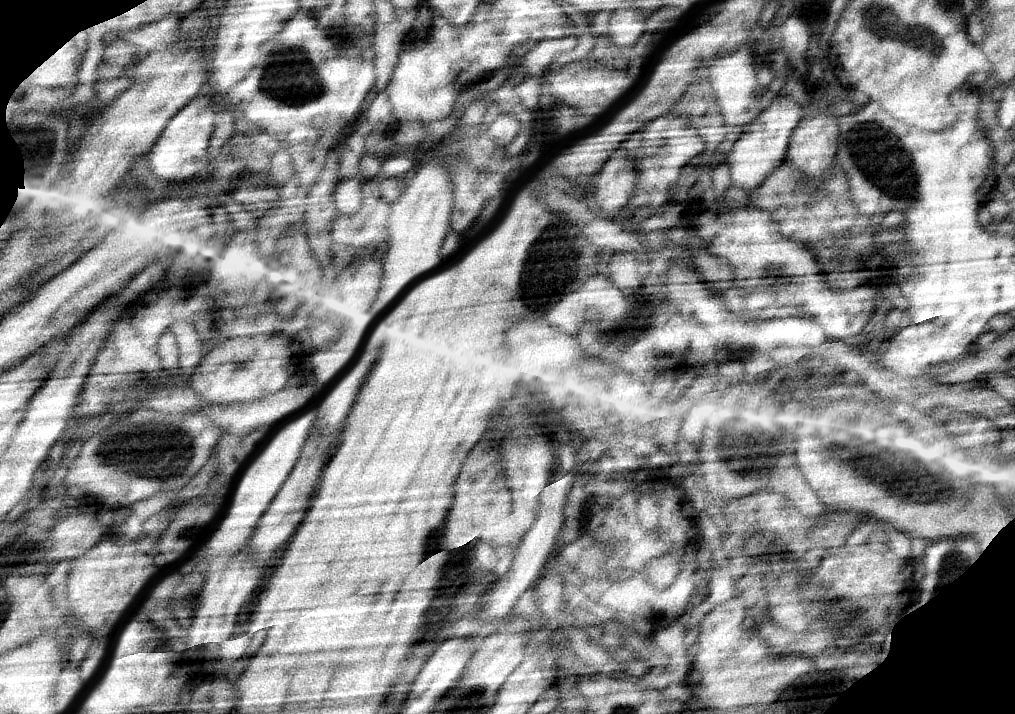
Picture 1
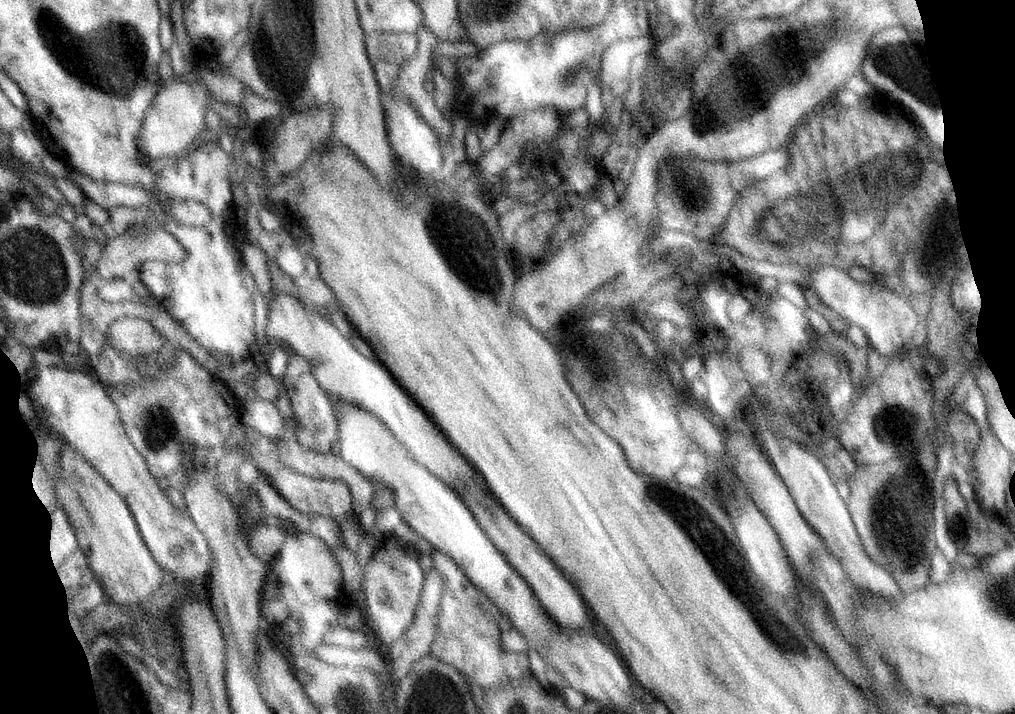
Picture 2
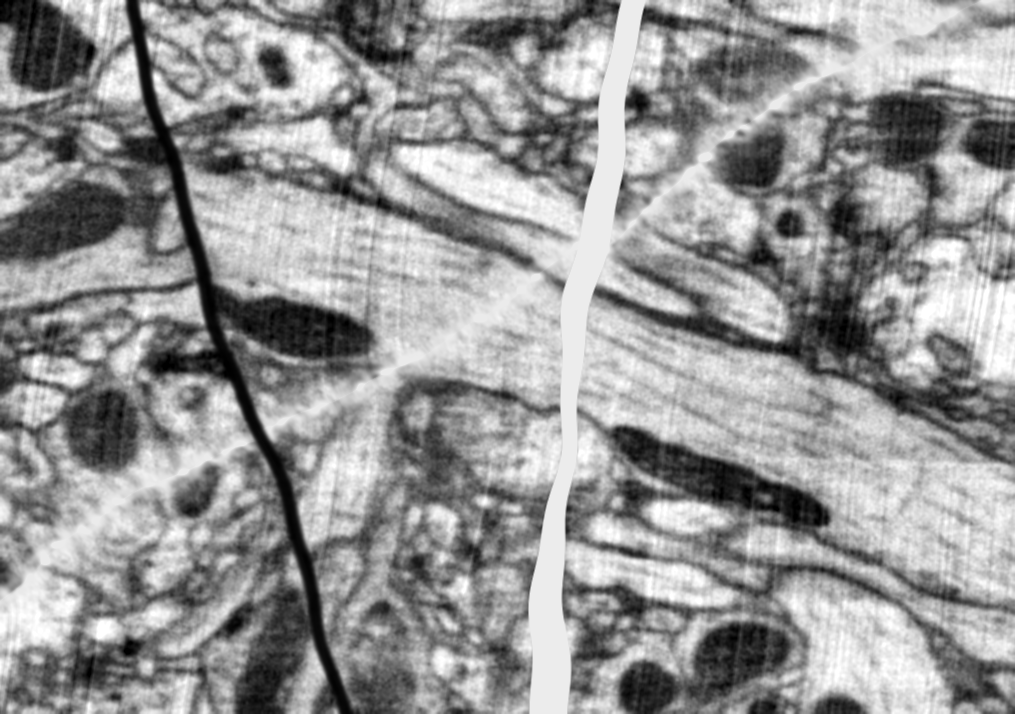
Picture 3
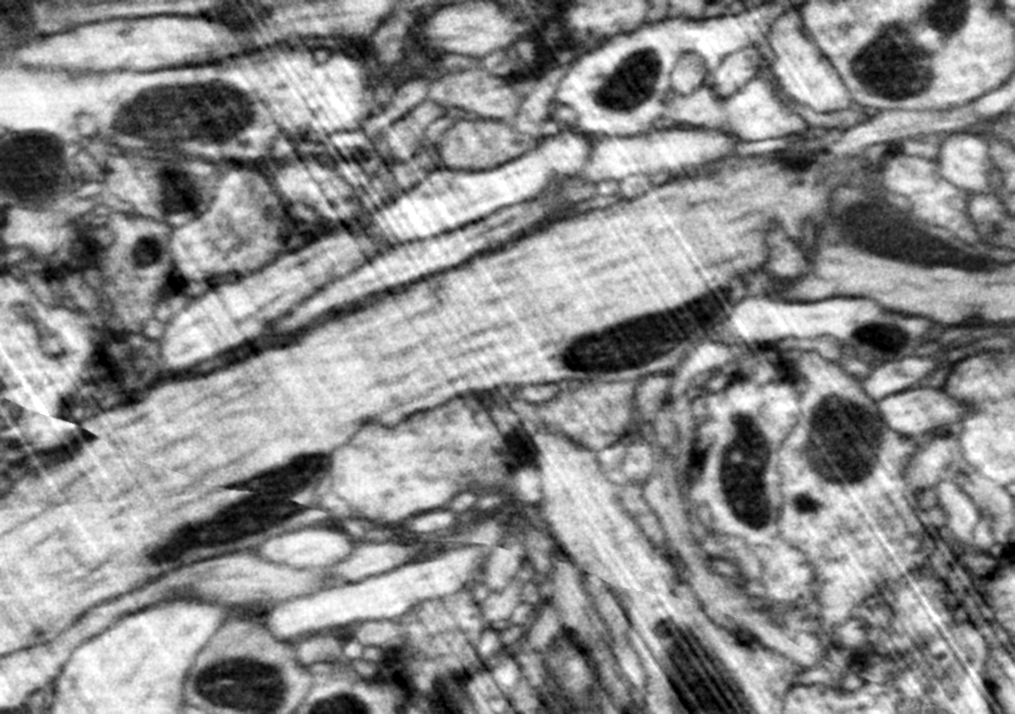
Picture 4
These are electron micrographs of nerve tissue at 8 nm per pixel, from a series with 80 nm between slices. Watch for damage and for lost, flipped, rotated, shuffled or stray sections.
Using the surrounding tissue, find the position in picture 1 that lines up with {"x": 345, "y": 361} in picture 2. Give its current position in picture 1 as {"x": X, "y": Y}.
{"x": 429, "y": 227}

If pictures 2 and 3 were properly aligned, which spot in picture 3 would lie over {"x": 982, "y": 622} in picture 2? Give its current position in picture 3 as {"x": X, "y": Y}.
{"x": 856, "y": 701}

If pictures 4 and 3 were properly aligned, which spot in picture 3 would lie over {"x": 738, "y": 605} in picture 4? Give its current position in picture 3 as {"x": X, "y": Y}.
{"x": 219, "y": 597}

